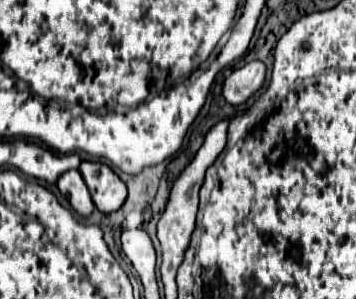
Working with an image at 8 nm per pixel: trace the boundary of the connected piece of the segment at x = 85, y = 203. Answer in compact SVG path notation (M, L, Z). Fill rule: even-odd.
M75 169L73 171L65 171L57 179L57 187L59 187L61 195L67 195L71 207L77 213L89 215L95 209L95 205L91 201L91 195L87 191L87 185L85 185L85 181L83 181L83 177L81 177L79 171L75 171Z

